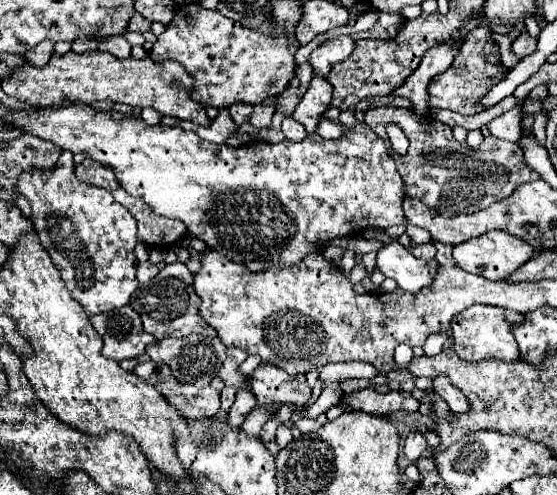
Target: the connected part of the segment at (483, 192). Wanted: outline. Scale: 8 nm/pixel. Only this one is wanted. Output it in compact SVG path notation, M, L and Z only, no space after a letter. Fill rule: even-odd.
M381 106L365 112L367 126L387 138L387 124L397 124L409 138L409 150L405 156L395 154L395 166L407 184L407 192L411 198L419 198L425 206L437 210L445 218L453 218L457 214L479 212L493 202L507 198L519 184L539 180L539 174L525 164L523 150L519 144L497 140L495 136L487 136L479 148L469 148L465 142L459 144L451 128L443 122L417 118L407 108L397 106Z

